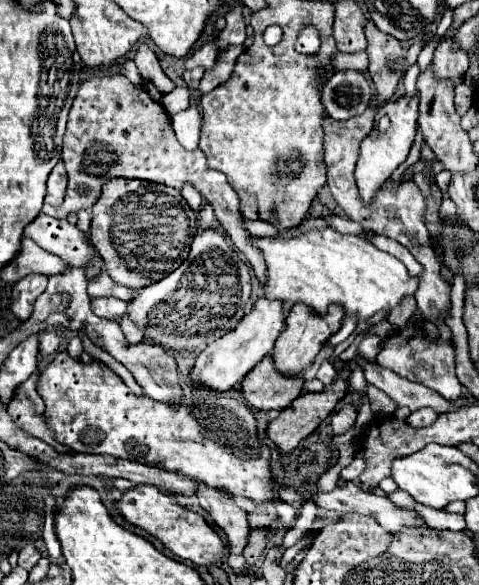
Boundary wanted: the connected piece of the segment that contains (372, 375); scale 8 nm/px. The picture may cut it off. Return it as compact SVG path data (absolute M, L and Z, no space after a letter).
M361 354L355 356L355 362L363 368L367 382L377 386L379 390L383 390L399 408L407 406L411 412L415 412L423 406L429 406L437 414L457 410L457 404L443 400L435 390L425 388L425 386L411 382L407 378L399 378L399 374L393 374L389 368L383 368L377 362L365 360Z

